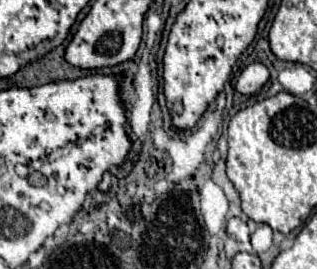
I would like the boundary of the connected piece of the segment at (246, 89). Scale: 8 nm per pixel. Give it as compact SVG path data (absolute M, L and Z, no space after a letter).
M252 62L238 74L236 90L244 96L252 96L268 82L270 72L262 62Z

